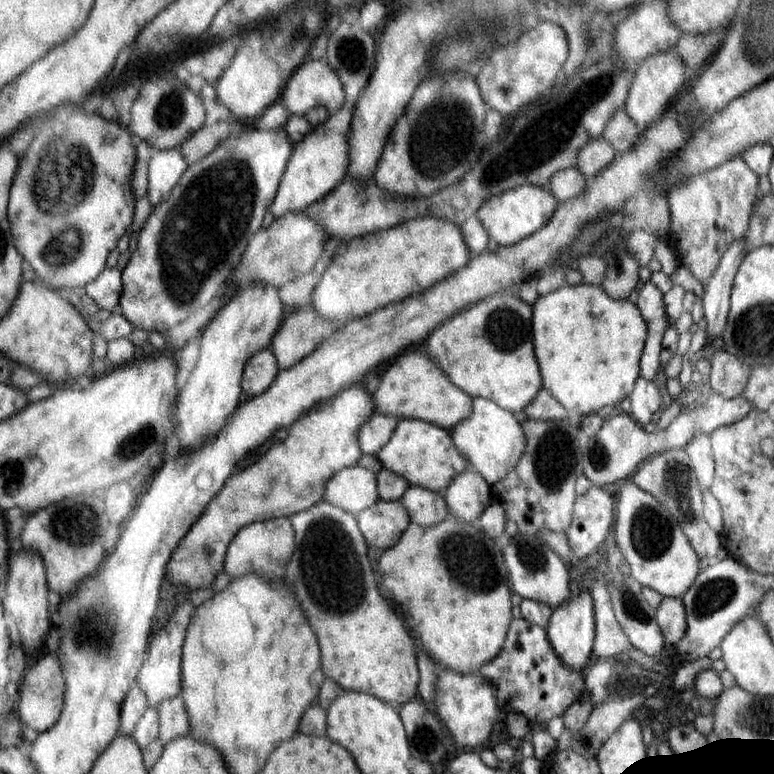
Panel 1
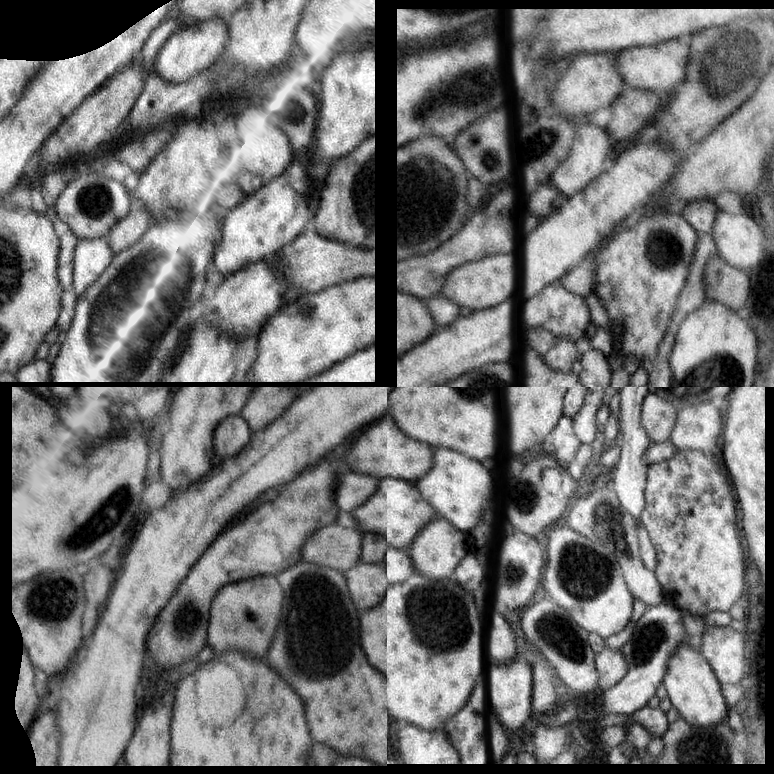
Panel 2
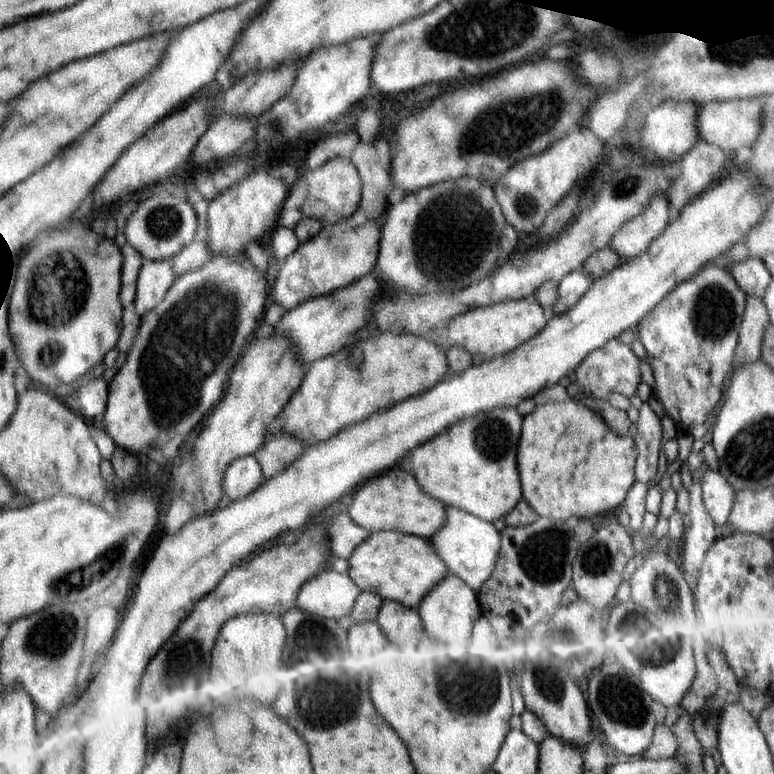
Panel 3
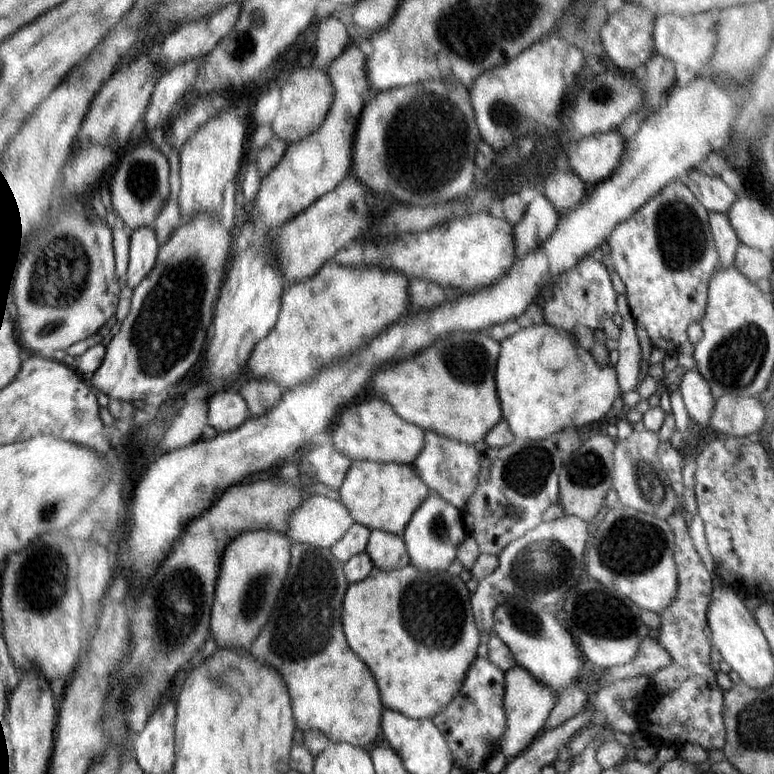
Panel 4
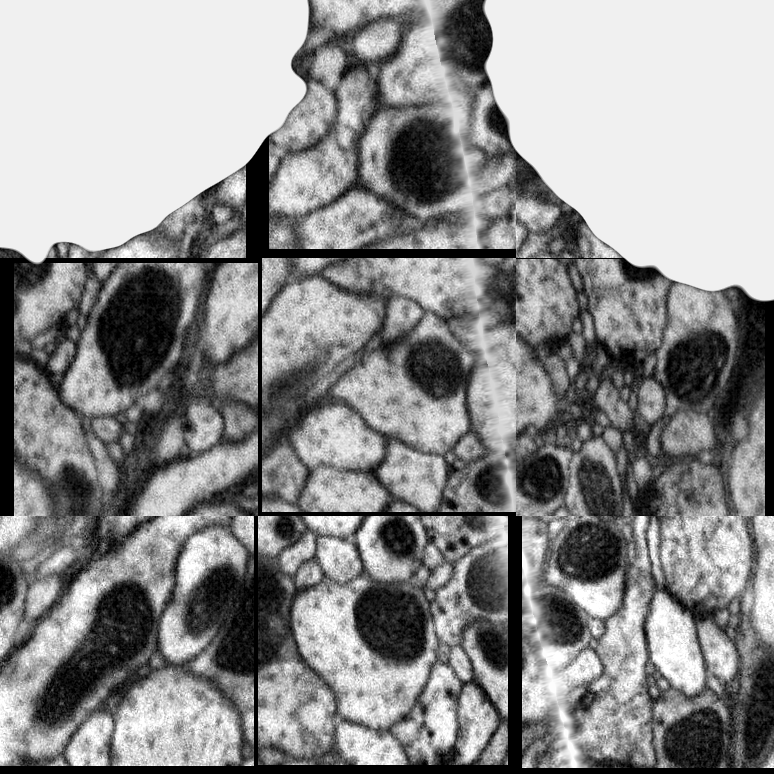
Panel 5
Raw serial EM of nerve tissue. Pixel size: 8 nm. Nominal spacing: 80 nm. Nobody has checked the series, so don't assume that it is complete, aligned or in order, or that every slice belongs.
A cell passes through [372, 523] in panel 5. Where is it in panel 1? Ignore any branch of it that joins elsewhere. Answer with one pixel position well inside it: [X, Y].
[470, 491]

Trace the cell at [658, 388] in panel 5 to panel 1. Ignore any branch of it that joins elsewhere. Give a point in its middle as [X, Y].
[728, 376]

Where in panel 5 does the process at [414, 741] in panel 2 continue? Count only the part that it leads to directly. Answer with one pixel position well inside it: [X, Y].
[378, 757]

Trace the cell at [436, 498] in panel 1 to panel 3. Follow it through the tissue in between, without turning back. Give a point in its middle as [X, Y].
[403, 625]

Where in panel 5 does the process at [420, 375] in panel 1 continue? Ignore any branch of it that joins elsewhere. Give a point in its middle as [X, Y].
[332, 435]

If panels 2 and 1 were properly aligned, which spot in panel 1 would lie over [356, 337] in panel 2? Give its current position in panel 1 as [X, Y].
[405, 278]

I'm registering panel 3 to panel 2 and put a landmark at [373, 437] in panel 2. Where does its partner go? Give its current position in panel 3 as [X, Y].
[381, 488]

